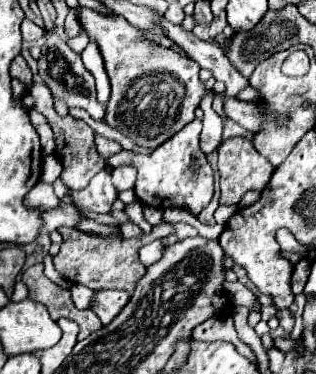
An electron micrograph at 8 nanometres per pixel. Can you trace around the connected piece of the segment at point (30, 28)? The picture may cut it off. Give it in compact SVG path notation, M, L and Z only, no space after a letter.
M25 19L23 23L21 23L21 31L23 31L23 39L25 41L35 41L35 39L39 39L39 37L43 37L43 29L41 27L37 27L33 21L29 21L29 19Z

